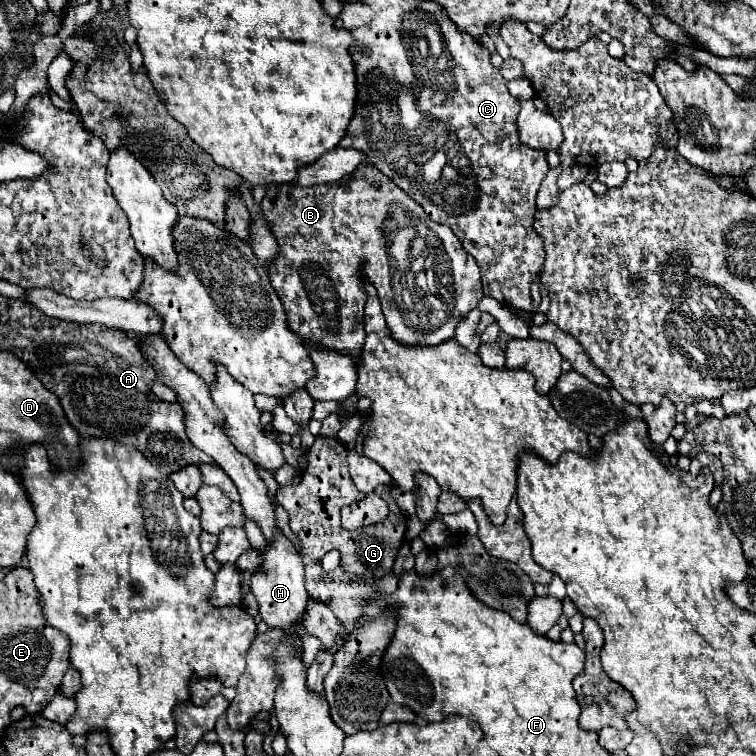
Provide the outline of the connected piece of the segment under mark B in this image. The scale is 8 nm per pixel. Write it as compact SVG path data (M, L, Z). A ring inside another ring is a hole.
M360 166L352 178L340 184L324 184L308 190L294 186L292 192L292 186L268 186L262 200L262 214L280 248L268 274L272 288L282 300L288 328L306 346L334 350L350 356L354 364L358 364L364 348L364 280L374 284L378 292L390 336L404 346L438 346L452 340L458 322L484 296L476 260L462 250L454 232L444 224L428 220L422 206L376 168Z

